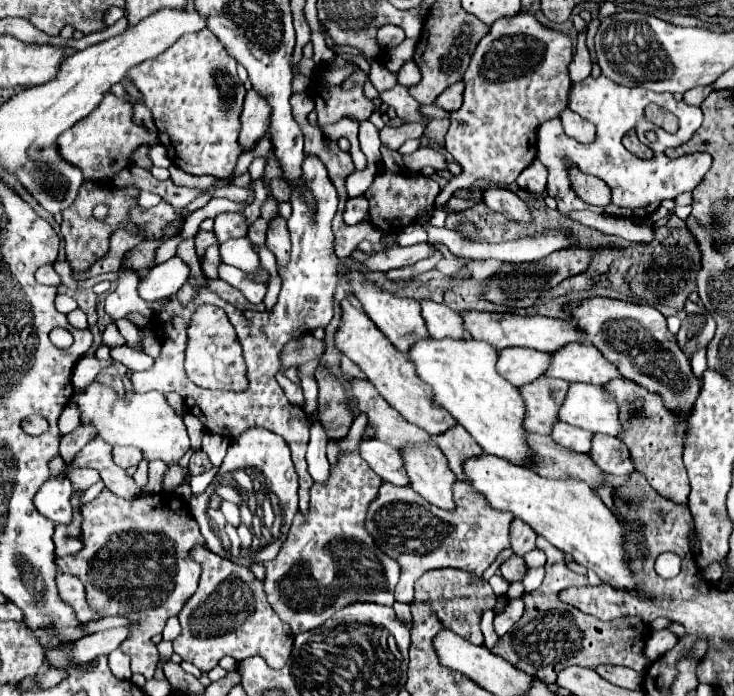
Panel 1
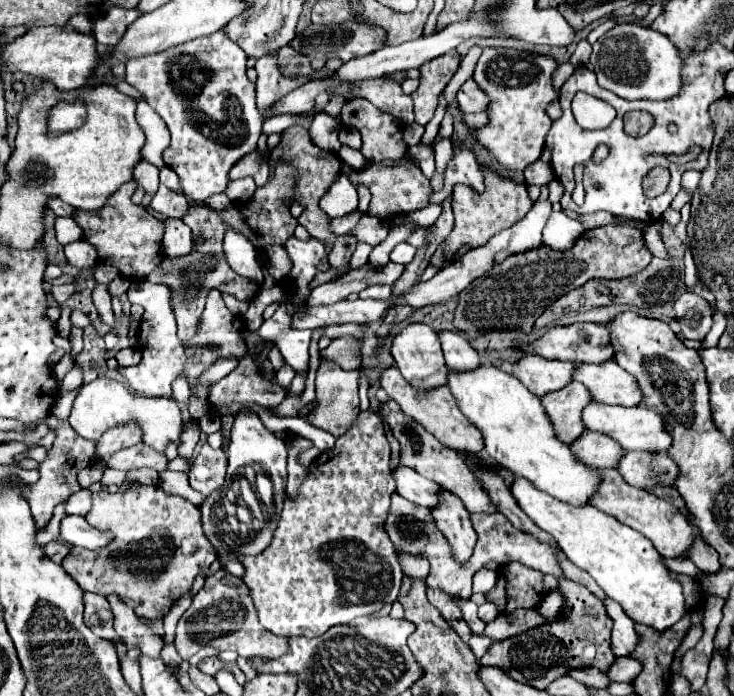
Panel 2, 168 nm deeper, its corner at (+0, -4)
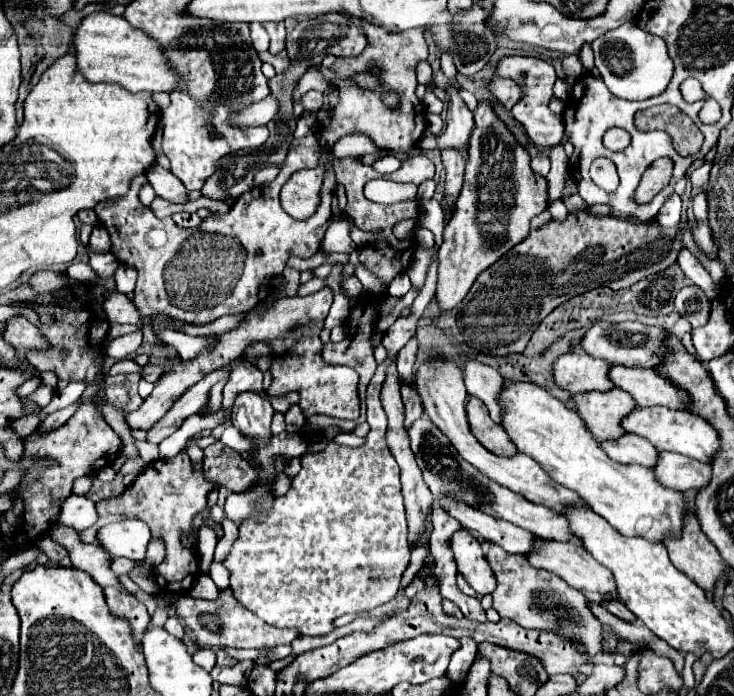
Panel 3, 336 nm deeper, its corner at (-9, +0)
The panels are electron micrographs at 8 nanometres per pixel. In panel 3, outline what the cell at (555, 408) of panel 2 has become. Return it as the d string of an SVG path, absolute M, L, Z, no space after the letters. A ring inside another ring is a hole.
M613 389L609 393L577 393L573 395L573 403L597 441L619 439L625 435L627 431L621 427L621 421L629 411L637 409L635 399L623 389Z

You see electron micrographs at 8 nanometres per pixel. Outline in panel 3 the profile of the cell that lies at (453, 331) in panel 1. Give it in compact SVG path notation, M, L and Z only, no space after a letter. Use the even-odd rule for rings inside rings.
M467 361L463 375L465 375L467 393L473 397L479 397L487 405L491 419L501 425L503 407L499 403L499 395L505 387L505 379L497 373L497 369L491 369L489 365L483 365L477 361Z

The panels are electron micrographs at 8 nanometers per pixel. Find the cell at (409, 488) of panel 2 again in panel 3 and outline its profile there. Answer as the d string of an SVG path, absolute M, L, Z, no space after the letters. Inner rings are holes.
M445 499L443 507L449 511L451 517L459 519L463 527L477 531L487 541L503 547L507 553L515 555L529 555L535 549L535 535L525 531L513 523L505 523L501 519L491 519L489 515L467 507L465 503L457 503L453 499Z

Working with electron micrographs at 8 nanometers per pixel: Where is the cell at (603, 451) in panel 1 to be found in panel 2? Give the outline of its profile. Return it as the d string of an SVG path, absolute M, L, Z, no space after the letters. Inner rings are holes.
M624 451L616 465L620 475L632 487L672 487L678 475L678 467L668 459L666 453L650 455L648 451Z

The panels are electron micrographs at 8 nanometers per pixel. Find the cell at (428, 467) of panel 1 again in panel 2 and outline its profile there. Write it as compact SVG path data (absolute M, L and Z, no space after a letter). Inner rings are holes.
M440 489L438 503L432 507L432 517L436 521L436 527L446 535L454 557L458 561L466 561L472 555L478 537L472 529L464 503L460 503L460 499L456 499L456 495L452 495L448 489Z

